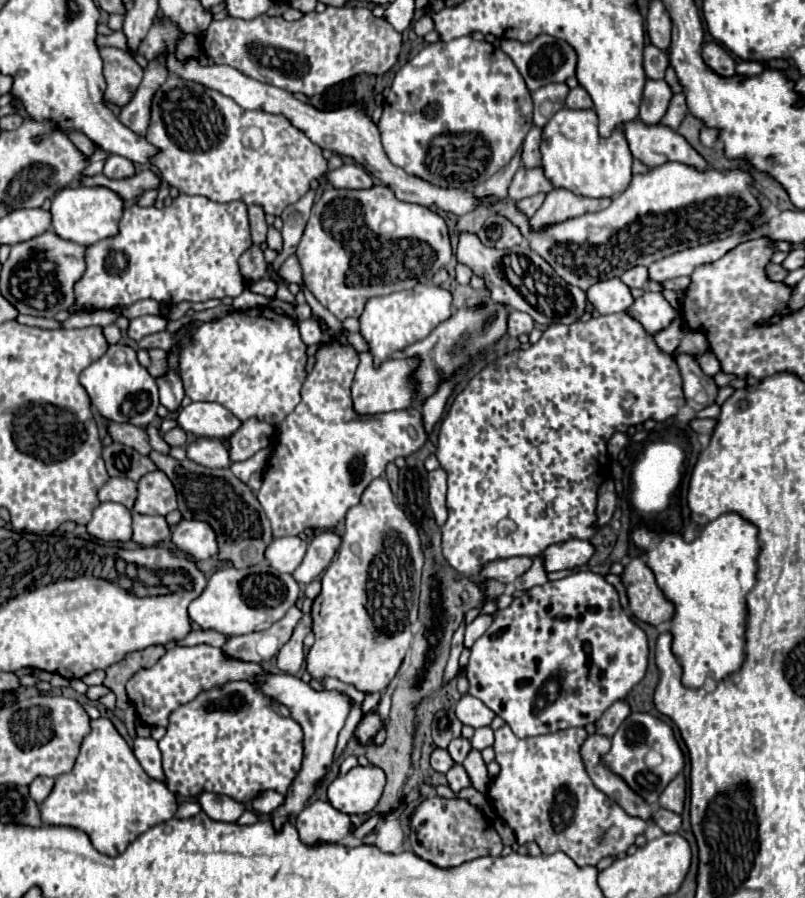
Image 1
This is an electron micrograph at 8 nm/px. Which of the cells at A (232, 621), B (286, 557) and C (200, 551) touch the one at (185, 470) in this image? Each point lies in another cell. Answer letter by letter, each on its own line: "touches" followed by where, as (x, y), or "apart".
A: touches (243, 567)
B: touches (265, 549)
C: touches (211, 527)

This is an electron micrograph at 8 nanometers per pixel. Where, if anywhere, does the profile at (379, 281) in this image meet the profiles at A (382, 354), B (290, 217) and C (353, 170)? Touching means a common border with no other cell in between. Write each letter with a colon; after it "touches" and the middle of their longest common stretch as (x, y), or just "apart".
A: touches (391, 292)
B: touches (306, 223)
C: touches (350, 188)

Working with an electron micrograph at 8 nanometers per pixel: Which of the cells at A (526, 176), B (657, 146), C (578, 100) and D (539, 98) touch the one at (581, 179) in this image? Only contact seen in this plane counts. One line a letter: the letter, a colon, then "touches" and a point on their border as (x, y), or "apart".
A: touches (547, 176)
B: touches (626, 142)
C: touches (578, 108)
D: touches (553, 115)

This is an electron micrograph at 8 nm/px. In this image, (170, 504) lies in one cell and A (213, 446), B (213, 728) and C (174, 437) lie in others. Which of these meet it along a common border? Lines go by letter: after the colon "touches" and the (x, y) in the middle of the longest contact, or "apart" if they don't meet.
A: apart
B: apart
C: apart

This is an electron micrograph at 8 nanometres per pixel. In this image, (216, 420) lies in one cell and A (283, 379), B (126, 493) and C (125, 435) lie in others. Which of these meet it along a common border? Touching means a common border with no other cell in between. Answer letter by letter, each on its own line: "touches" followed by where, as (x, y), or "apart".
A: touches (221, 405)
B: apart
C: apart

